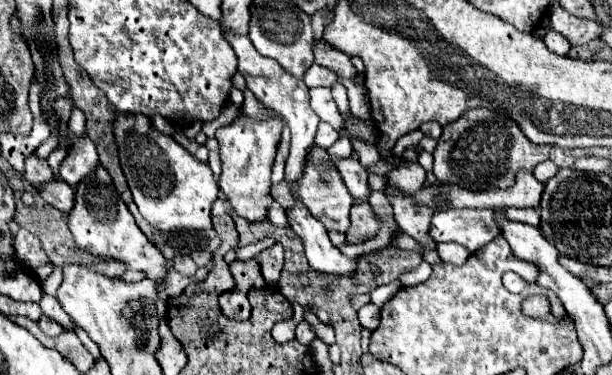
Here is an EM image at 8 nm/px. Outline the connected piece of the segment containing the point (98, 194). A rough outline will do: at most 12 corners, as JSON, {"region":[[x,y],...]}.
{"region":[[108,171],[76,185],[76,245],[160,281],[166,259]]}

